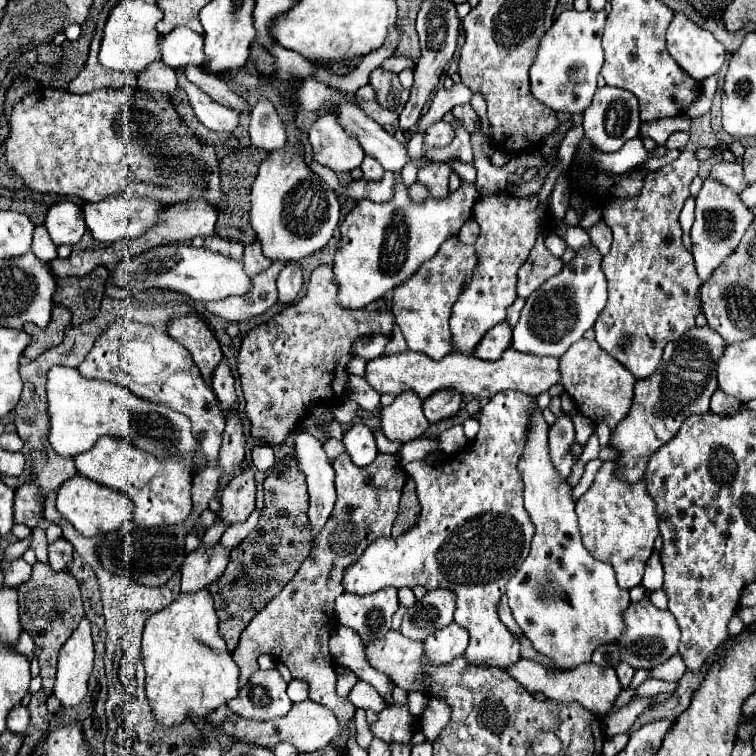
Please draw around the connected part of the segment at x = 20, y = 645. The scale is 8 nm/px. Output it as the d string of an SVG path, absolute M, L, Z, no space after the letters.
M23 631L15 643L15 651L21 653L21 655L33 655L33 649L35 649L35 643L31 641L31 637Z

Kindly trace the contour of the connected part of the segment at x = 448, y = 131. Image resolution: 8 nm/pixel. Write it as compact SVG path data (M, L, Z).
M437 121L427 129L425 145L427 147L445 147L453 141L453 137L455 137L453 127L447 121Z

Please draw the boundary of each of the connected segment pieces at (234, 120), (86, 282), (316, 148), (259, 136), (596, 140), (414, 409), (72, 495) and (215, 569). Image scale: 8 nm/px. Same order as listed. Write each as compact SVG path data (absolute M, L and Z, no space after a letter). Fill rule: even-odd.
M177 73L177 79L179 79L179 87L189 95L189 101L193 105L197 119L205 127L209 127L211 131L231 133L239 125L239 113L235 109L225 107L225 105L213 101L197 85L189 83L181 73Z
M97 267L89 275L63 277L57 281L53 301L65 305L73 313L71 325L81 325L97 315L101 299L105 297L107 279L109 271L105 267Z
M323 113L313 123L313 127L309 129L309 143L313 159L319 165L333 169L335 173L353 171L365 157L359 141L347 137L333 113Z
M259 99L259 103L253 107L249 139L257 149L263 149L263 151L277 151L285 147L285 141L287 141L285 125L279 119L271 101Z
M605 85L605 87L597 89L597 93L593 97L593 103L583 113L585 135L603 153L619 151L629 139L635 139L639 135L639 127L641 127L641 119L639 119L637 97L633 93L629 93L629 91L619 89L619 87Z
M401 393L391 405L381 407L381 431L389 441L413 441L429 427L423 415L421 399L415 393Z
M75 475L59 487L57 495L57 511L71 521L71 525L83 533L85 537L93 537L99 533L109 533L133 519L133 501L129 495L109 489L101 483L95 483L83 475Z
M217 543L211 549L197 549L187 555L181 567L181 593L195 593L215 583L229 563L229 553Z

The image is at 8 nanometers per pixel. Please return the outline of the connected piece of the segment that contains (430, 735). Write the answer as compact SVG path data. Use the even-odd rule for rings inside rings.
M431 697L427 709L421 713L419 721L421 721L421 731L425 733L425 737L429 741L435 741L435 737L441 733L441 729L447 725L447 717L449 717L449 709L447 705L443 705L443 701Z

